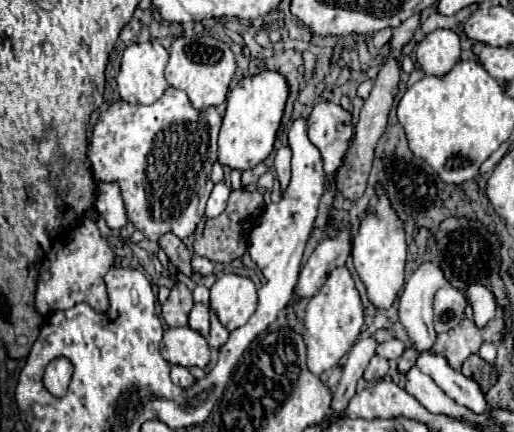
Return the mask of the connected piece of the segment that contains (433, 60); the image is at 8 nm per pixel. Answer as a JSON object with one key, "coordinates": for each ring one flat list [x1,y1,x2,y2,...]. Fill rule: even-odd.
{"coordinates":[[439,28,427,34,417,46,417,64,425,76,443,78,459,62,459,56,459,36,447,28]]}

